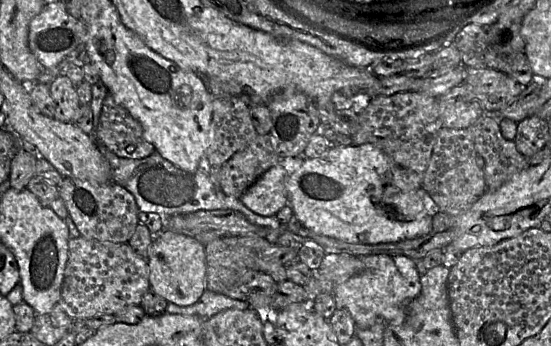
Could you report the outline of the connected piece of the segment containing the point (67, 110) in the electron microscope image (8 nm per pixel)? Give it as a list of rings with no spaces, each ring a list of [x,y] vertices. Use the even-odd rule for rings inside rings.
[[[59,75],[50,83],[50,93],[55,103],[53,118],[61,122],[72,123],[81,105],[77,86],[66,75]]]

